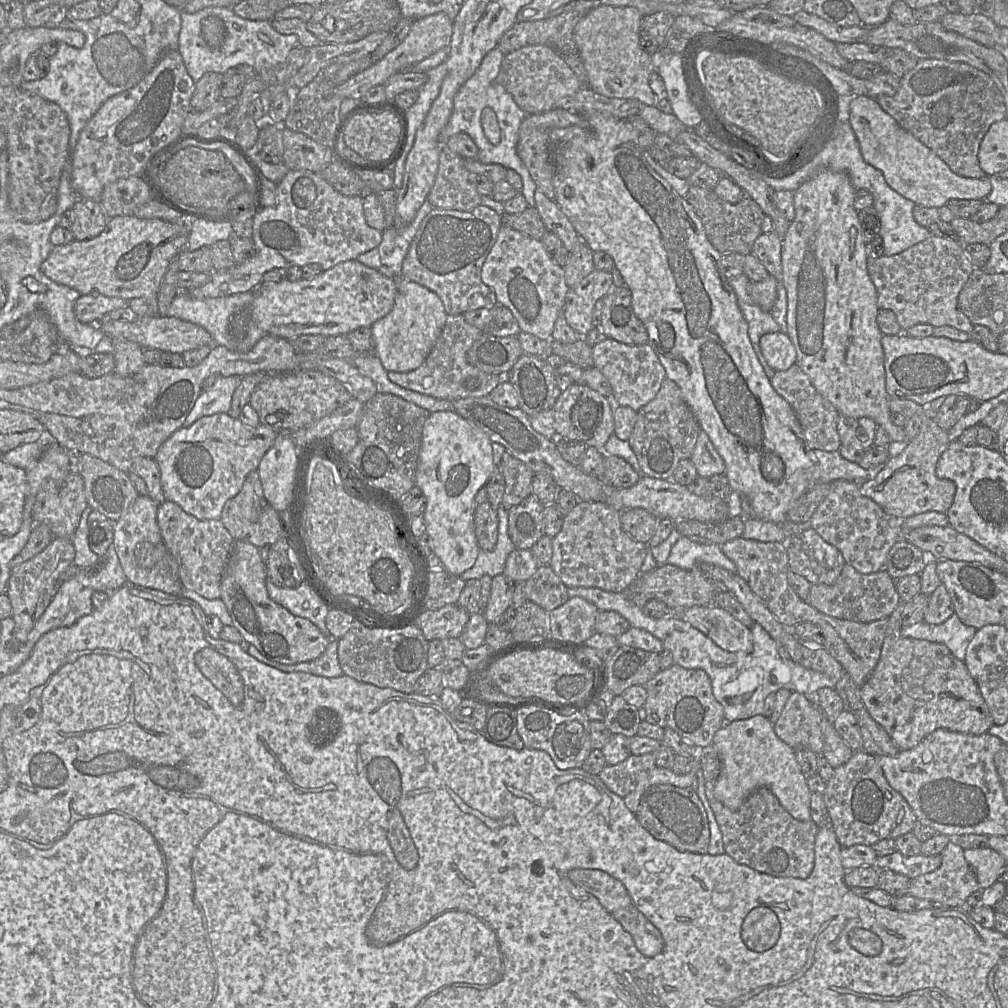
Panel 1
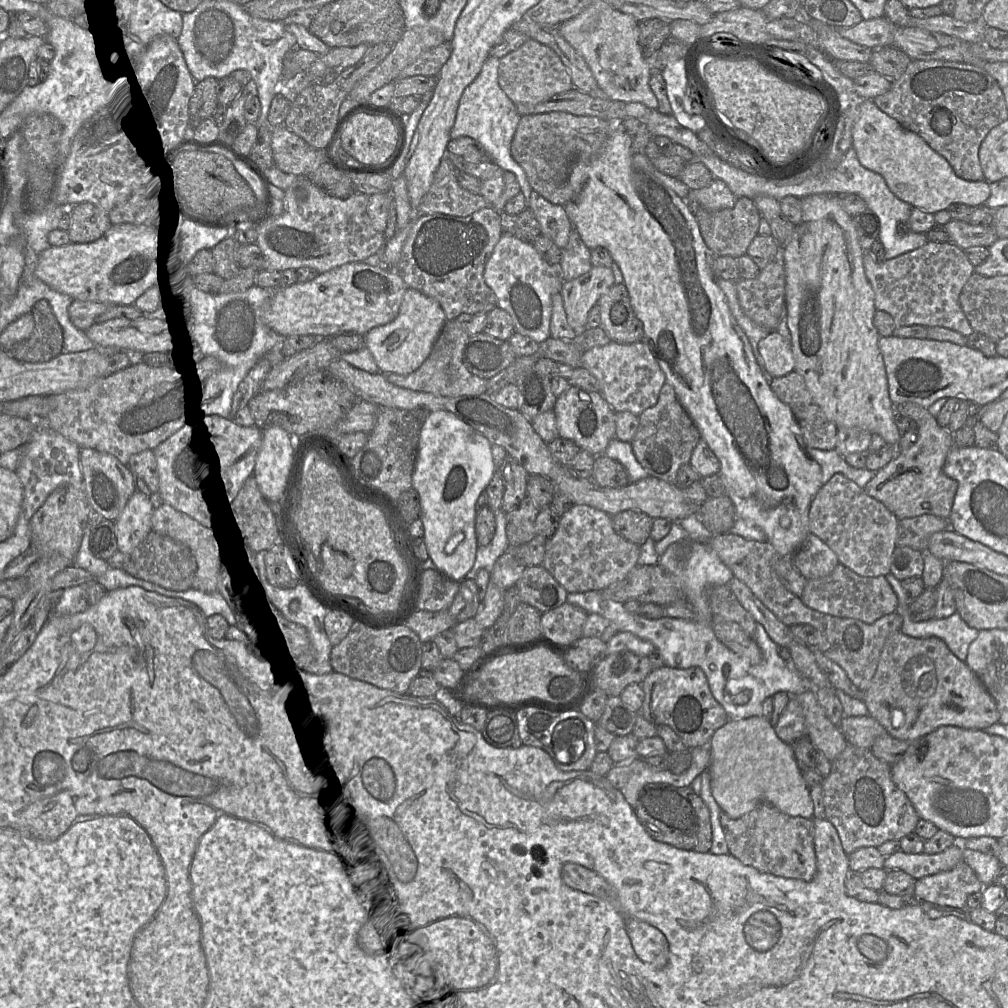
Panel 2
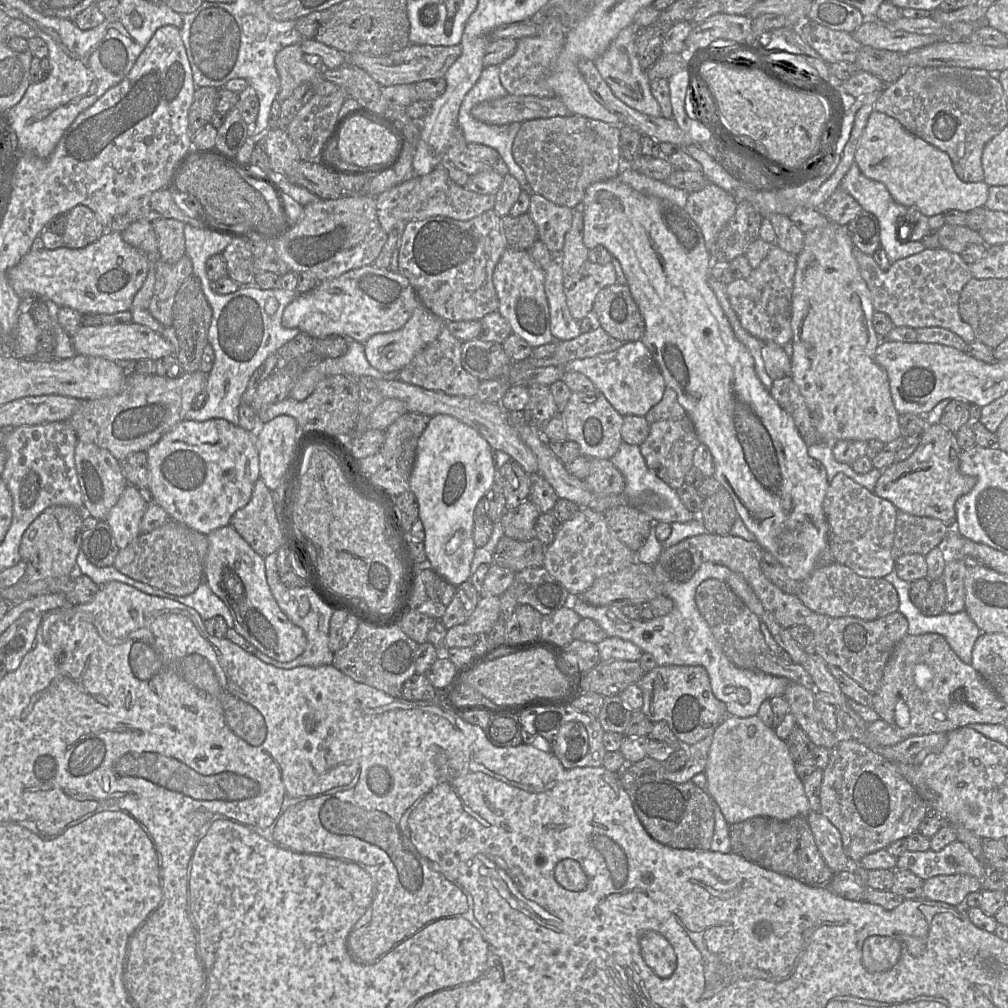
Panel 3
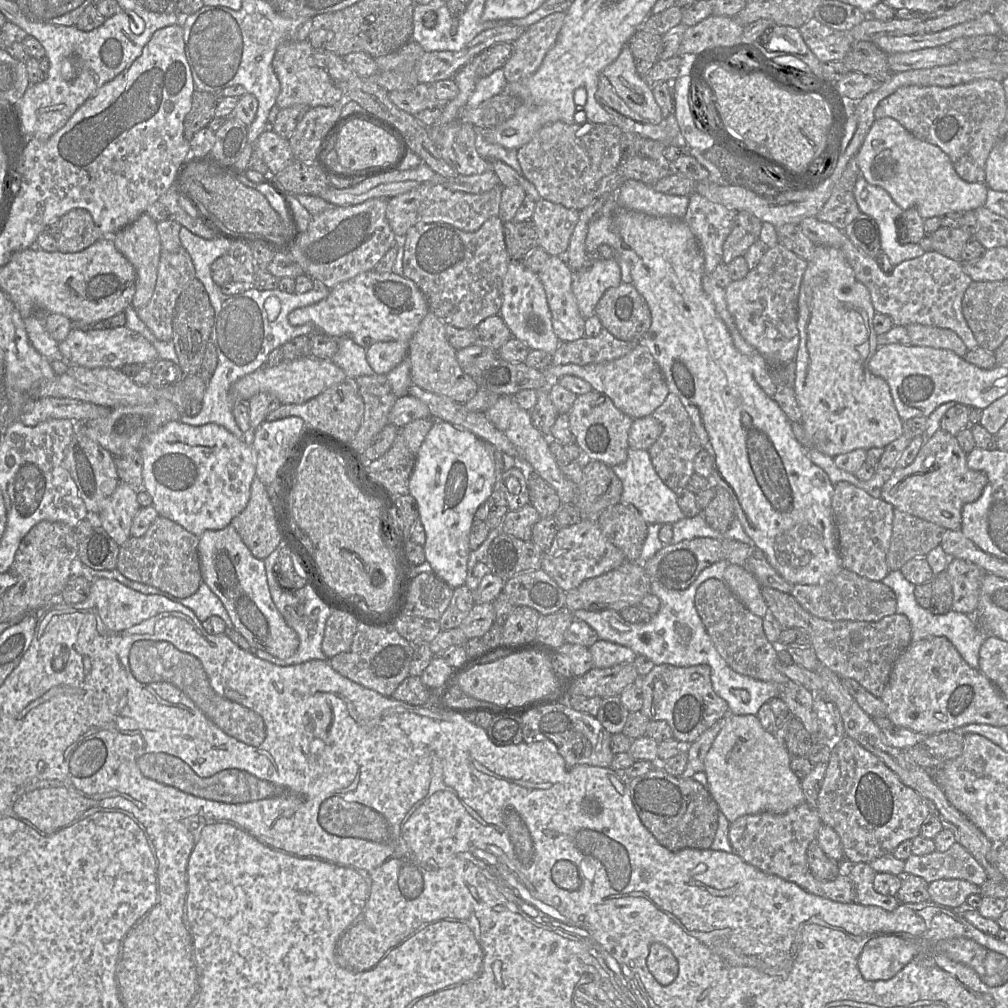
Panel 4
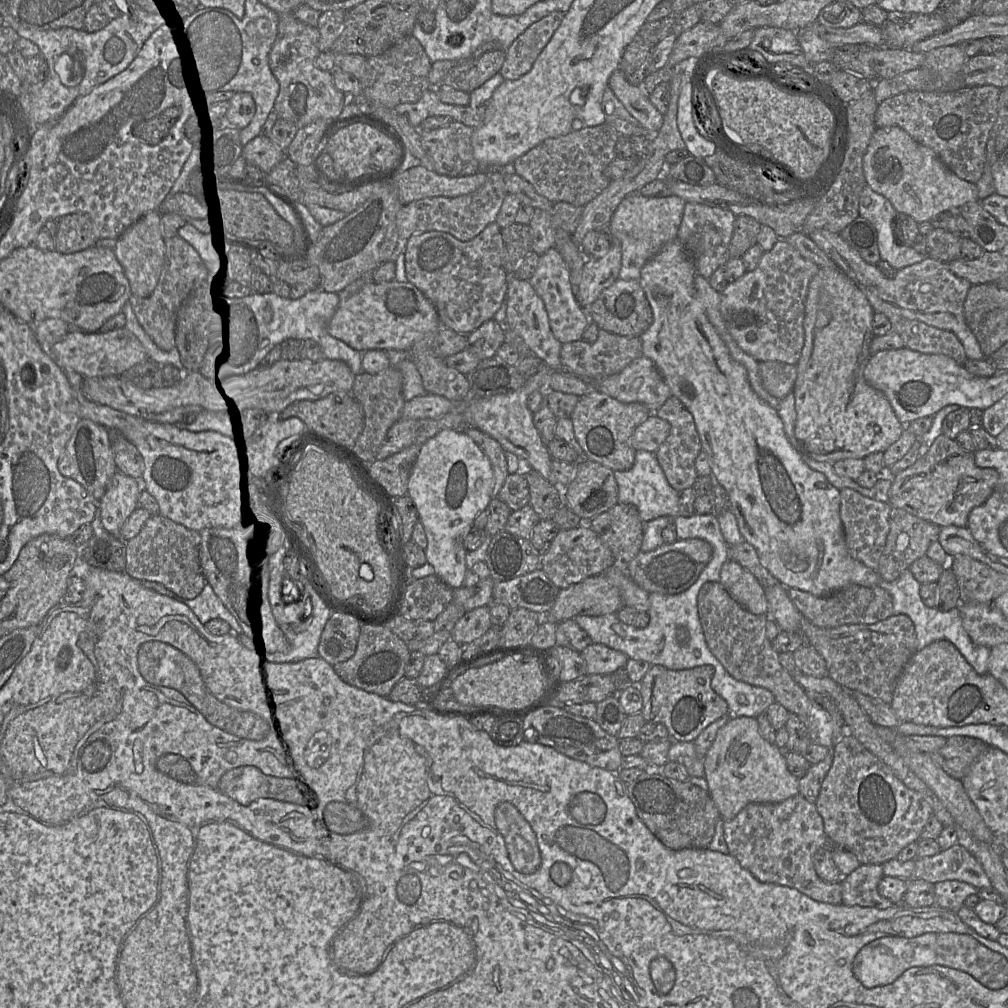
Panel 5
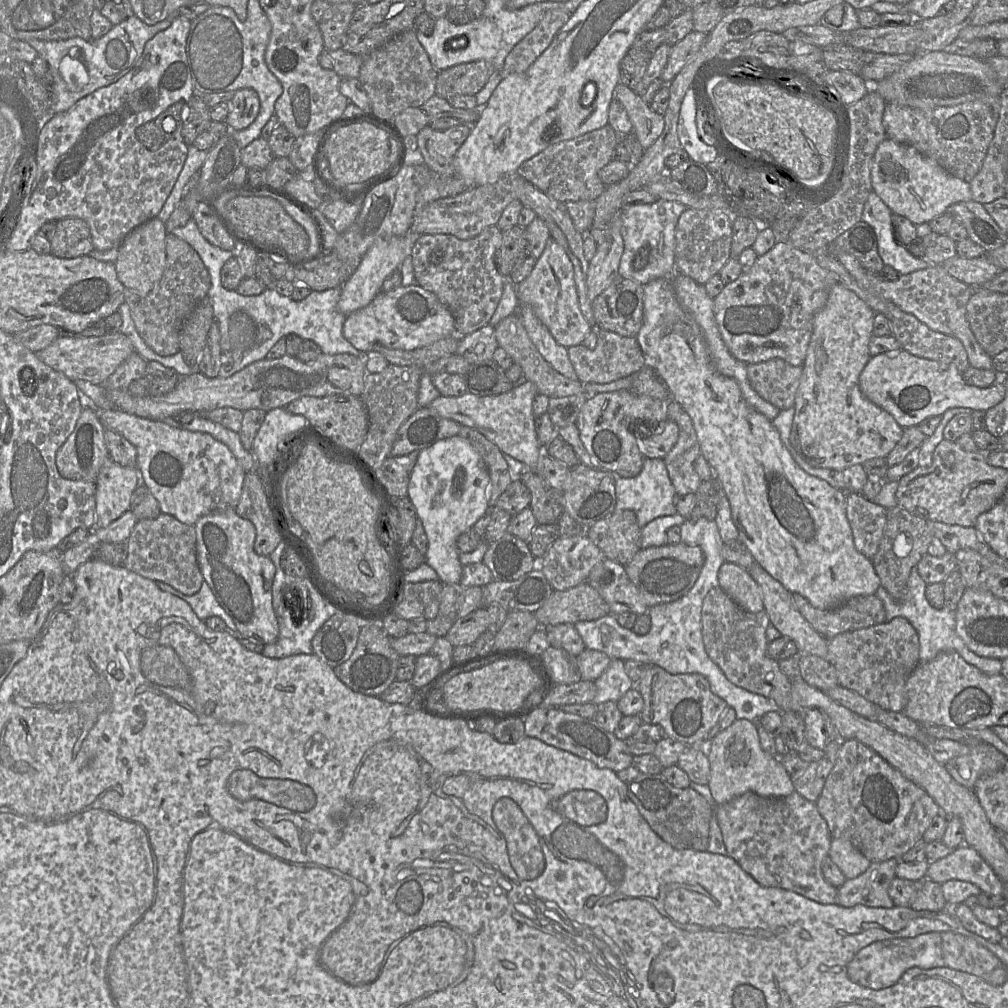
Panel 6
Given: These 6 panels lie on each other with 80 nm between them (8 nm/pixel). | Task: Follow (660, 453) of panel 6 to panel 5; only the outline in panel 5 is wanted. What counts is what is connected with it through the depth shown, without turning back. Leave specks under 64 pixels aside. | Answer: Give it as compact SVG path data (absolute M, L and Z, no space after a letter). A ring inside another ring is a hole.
M651 415L636 427L631 437L631 444L636 451L655 453L669 436L670 430L669 422Z

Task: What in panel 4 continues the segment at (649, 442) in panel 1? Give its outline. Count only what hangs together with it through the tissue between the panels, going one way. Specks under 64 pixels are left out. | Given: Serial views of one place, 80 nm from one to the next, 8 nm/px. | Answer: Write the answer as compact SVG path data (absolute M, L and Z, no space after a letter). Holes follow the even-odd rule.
M670 392L665 401L651 414L663 427L656 442L648 449L651 462L663 481L674 492L688 485L694 472L694 460L702 449L691 418L677 395Z

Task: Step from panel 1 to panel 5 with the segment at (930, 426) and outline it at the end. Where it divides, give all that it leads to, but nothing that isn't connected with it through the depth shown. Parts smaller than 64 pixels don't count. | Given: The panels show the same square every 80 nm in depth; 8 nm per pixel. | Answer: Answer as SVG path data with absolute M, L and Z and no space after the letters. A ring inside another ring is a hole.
M942 433L924 456L891 478L888 502L891 507L903 509L940 527L967 527L969 513L986 502L998 479L997 470L978 467L974 452L964 450L955 439Z

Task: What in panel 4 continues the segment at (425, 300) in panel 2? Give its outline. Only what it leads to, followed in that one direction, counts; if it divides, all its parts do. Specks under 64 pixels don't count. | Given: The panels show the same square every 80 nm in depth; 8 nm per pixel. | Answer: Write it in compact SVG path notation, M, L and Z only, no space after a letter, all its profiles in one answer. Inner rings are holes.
M376 342L366 349L366 359L377 375L386 375L408 354L409 342Z

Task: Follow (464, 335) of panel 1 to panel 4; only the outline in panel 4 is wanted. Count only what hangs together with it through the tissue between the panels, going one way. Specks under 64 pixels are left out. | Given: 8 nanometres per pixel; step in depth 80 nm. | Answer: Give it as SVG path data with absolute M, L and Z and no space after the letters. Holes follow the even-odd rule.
M431 311L419 324L408 347L411 381L426 391L447 396L458 403L465 403L477 393L478 385L475 379L459 366L456 359L457 350L449 344L446 337L446 325Z

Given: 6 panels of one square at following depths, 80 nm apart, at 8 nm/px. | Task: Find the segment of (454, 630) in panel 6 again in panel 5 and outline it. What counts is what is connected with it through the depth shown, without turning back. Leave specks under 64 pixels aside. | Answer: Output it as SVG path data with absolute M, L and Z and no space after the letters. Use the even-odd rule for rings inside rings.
M488 606L477 607L466 611L451 631L451 638L458 644L479 639L490 627L490 611Z

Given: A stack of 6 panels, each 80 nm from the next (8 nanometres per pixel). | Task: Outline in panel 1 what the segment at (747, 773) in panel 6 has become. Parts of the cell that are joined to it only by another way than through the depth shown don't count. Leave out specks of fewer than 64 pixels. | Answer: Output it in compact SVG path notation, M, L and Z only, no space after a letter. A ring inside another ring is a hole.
M756 715L725 723L714 734L712 745L721 760L714 796L727 808L735 811L754 790L767 788L793 818L802 822L811 819L811 792L807 786L807 777L796 761L794 749L778 738L769 718Z

